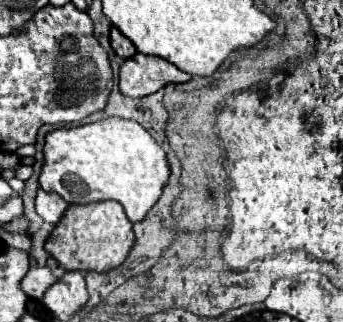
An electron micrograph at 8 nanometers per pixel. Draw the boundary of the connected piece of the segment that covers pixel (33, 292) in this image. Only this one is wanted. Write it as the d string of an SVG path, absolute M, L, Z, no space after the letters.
M33 266L25 278L21 280L21 288L29 298L43 298L43 294L57 282L59 278L45 266Z

